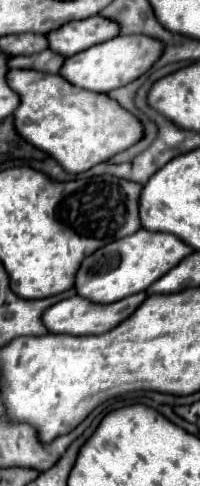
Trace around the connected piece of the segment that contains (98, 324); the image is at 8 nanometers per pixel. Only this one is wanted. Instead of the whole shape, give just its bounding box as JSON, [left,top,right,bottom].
[42,292,146,336]

